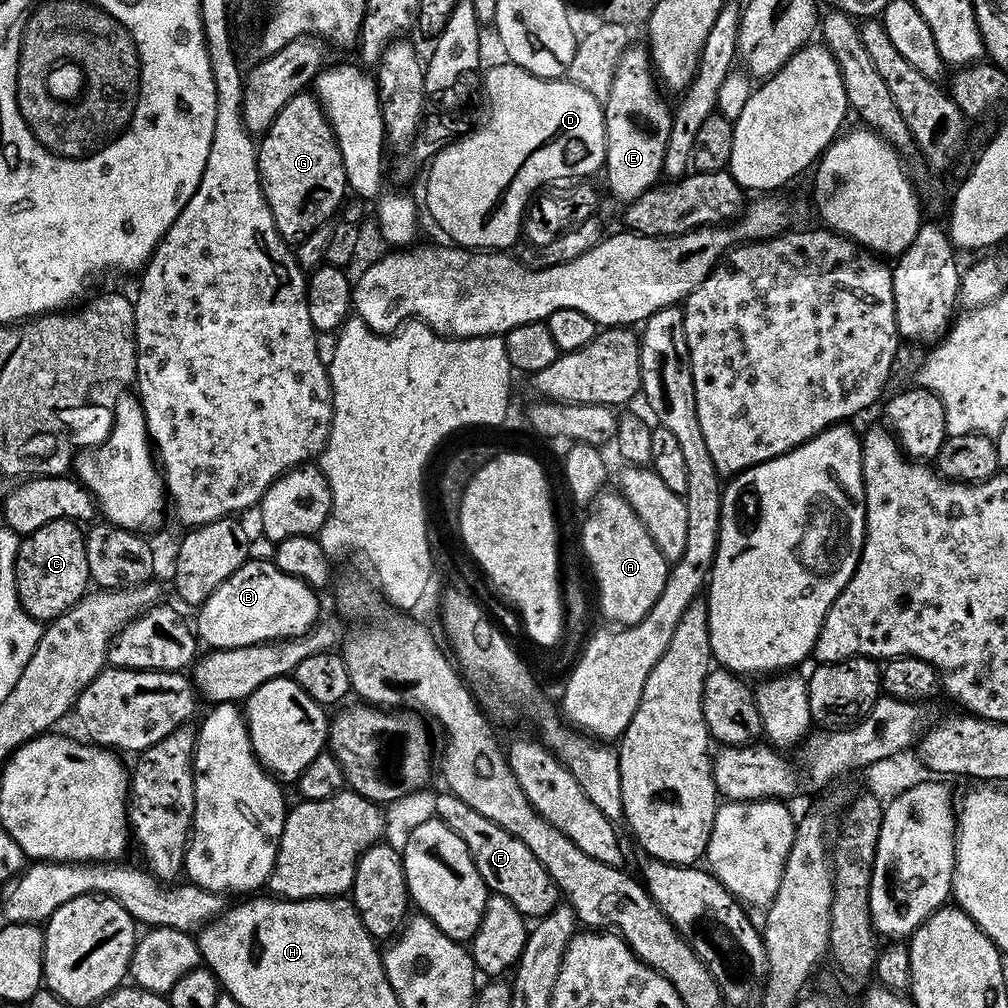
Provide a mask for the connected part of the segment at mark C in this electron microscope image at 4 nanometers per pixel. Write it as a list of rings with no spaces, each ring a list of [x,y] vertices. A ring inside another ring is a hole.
[[[55,520],[46,522],[46,526],[21,539],[16,563],[16,585],[20,605],[26,614],[41,622],[51,622],[73,608],[89,591],[85,535],[85,529],[77,521]]]

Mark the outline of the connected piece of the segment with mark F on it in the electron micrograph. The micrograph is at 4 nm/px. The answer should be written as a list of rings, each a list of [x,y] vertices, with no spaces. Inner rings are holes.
[[[444,794],[437,802],[435,815],[448,824],[450,830],[454,830],[458,838],[462,838],[462,842],[466,842],[474,866],[484,879],[484,885],[488,887],[489,893],[510,898],[510,902],[514,902],[516,909],[526,918],[548,916],[556,909],[562,893],[548,877],[542,862],[538,862],[538,858],[530,854],[530,846],[526,846],[526,842],[502,830],[502,826],[490,822],[490,818],[482,818],[478,810],[470,810],[466,802],[451,794]]]

